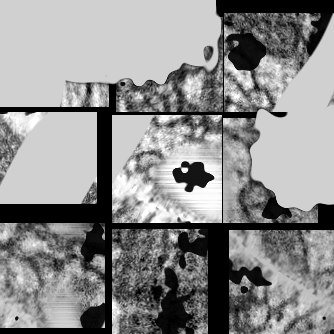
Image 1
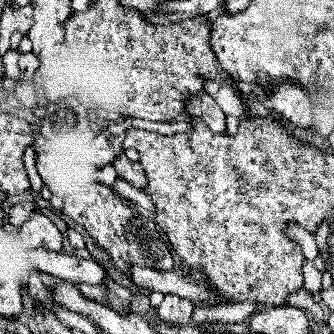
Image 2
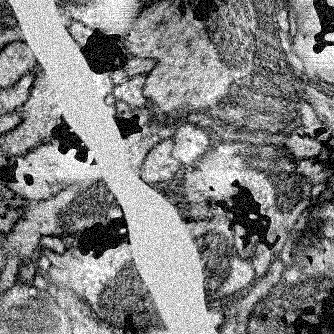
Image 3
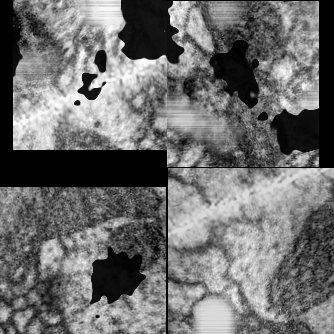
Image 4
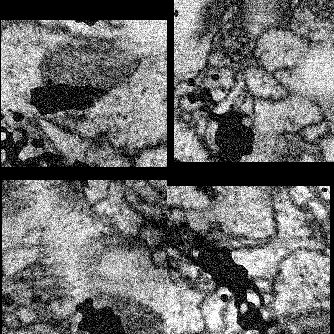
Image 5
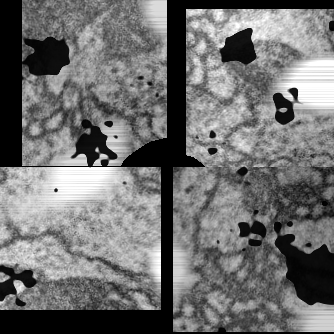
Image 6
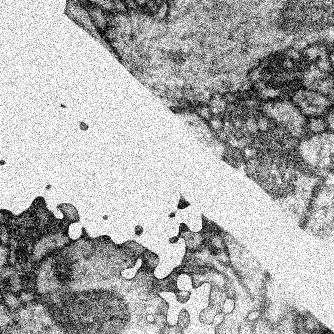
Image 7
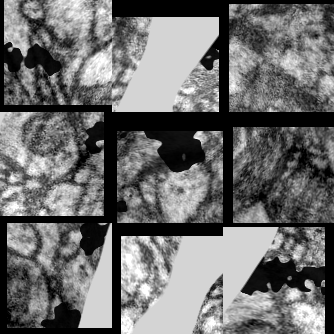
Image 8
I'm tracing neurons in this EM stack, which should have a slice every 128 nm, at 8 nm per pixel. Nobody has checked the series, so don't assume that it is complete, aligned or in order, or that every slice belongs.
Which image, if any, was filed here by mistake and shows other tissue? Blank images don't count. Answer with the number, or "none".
2

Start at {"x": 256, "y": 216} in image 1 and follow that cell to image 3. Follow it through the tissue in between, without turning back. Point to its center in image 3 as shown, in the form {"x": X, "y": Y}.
{"x": 129, "y": 92}

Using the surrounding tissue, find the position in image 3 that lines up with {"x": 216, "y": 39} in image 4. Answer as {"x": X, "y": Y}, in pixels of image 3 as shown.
{"x": 148, "y": 329}

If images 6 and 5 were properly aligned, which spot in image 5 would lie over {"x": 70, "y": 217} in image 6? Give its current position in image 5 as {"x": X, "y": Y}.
{"x": 98, "y": 104}

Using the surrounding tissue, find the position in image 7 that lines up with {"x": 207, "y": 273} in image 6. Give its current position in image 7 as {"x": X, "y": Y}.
{"x": 234, "y": 279}

